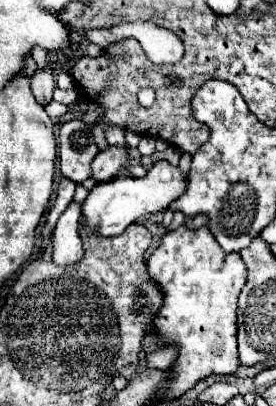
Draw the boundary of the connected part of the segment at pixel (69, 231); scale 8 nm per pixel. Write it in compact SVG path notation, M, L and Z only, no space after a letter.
M71 201L65 213L59 217L53 233L53 261L57 265L75 265L83 259L83 247L77 233L77 221L81 217L81 203Z

